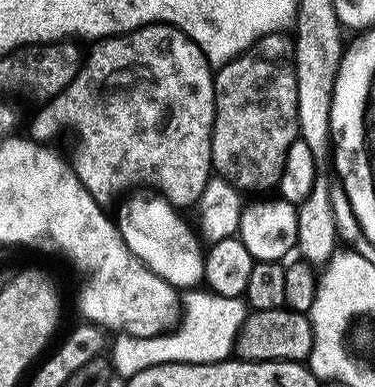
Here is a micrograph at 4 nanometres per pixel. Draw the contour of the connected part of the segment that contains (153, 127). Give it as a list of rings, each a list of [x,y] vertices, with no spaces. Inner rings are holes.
[[[150,23],[147,27],[139,27],[136,31],[128,31],[125,35],[110,35],[105,41],[99,41],[94,44],[95,47],[90,52],[86,52],[83,69],[77,73],[77,77],[73,77],[71,84],[64,89],[61,94],[56,95],[43,108],[39,116],[31,123],[30,138],[40,145],[50,144],[51,138],[54,137],[55,131],[59,131],[62,127],[73,127],[75,135],[79,138],[79,148],[75,151],[75,159],[73,158],[73,170],[79,176],[79,180],[83,183],[83,188],[90,193],[94,199],[100,201],[111,199],[118,193],[119,189],[131,186],[133,183],[148,183],[148,188],[160,192],[163,187],[163,179],[159,175],[159,151],[175,151],[175,123],[199,123],[199,87],[203,87],[203,83],[199,83],[199,75],[210,75],[213,73],[212,64],[201,53],[201,49],[196,43],[188,42],[187,48],[183,51],[184,40],[181,33],[176,27],[169,27],[163,23]]]

